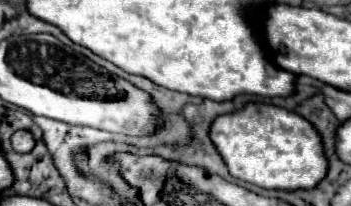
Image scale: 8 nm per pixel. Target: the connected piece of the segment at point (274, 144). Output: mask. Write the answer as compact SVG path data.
M247 105L243 111L219 115L211 127L211 141L233 177L263 189L313 189L329 167L317 129L301 115L279 107Z

